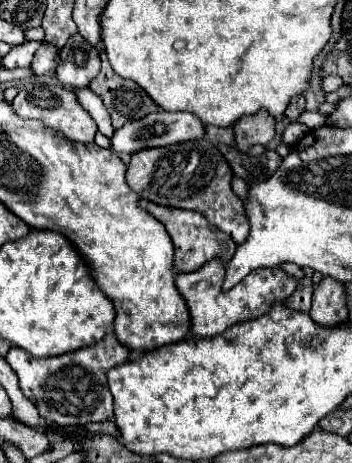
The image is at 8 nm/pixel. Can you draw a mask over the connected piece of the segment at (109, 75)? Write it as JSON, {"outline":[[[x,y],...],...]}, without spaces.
{"outline":[[[102,55],[100,73],[92,79],[92,83],[88,87],[108,107],[114,129],[122,127],[126,121],[142,119],[148,113],[154,113],[160,109],[150,99],[150,95],[146,95],[146,91],[142,87],[138,87],[134,81],[128,81],[128,79],[122,79],[120,75],[116,75],[112,71],[106,55]]]}

